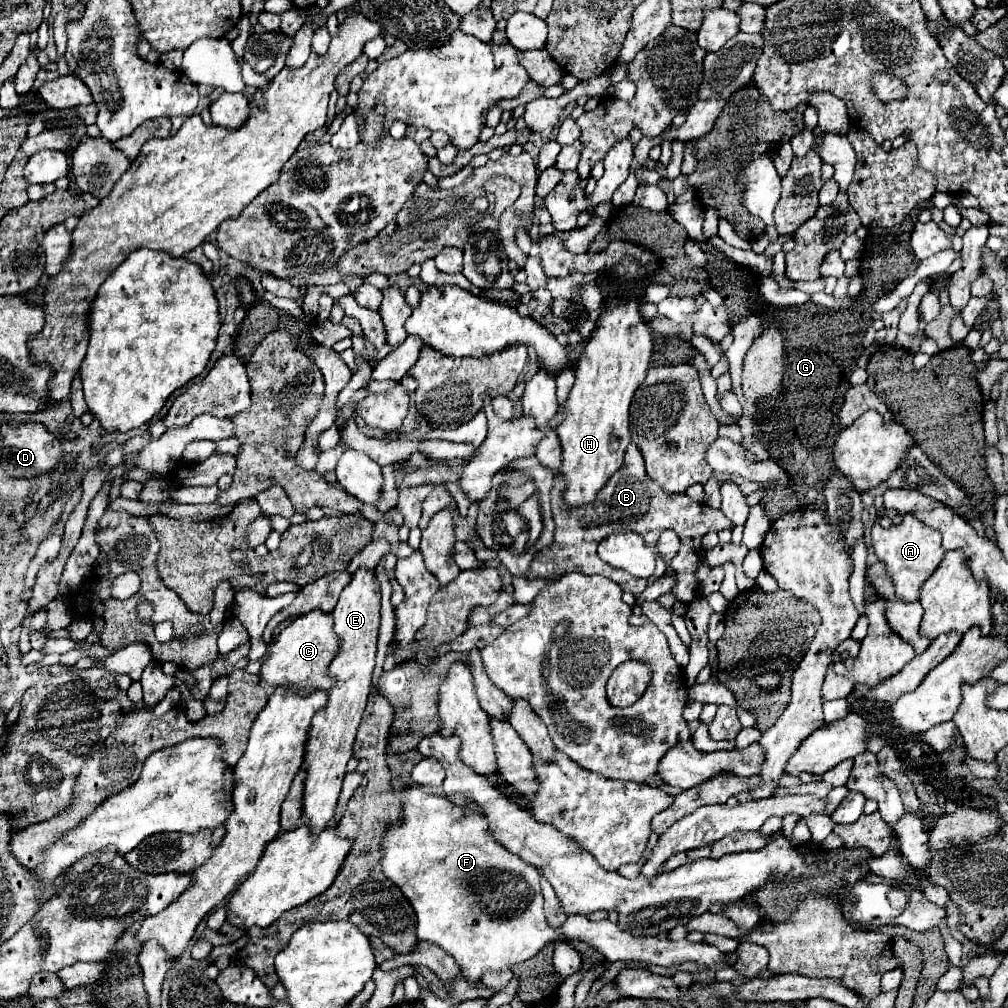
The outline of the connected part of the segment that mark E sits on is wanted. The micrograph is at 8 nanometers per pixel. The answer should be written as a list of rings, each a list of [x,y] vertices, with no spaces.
[[[359,568],[353,574],[353,580],[343,588],[333,616],[333,630],[341,640],[341,648],[333,662],[329,664],[329,676],[335,680],[329,690],[329,702],[325,708],[315,712],[311,720],[311,728],[307,732],[305,744],[305,786],[303,786],[303,820],[313,838],[317,838],[329,818],[333,816],[333,808],[337,804],[341,784],[345,778],[345,766],[351,758],[351,746],[355,740],[357,726],[361,722],[369,692],[371,692],[371,672],[375,666],[375,650],[377,650],[377,632],[379,632],[379,600],[381,590],[373,570]]]

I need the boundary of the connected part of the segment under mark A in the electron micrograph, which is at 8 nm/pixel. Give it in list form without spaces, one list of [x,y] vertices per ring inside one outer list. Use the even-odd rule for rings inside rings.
[[[911,514],[903,516],[899,524],[893,524],[889,528],[883,528],[879,524],[871,530],[871,544],[875,556],[885,564],[887,576],[893,580],[895,594],[903,602],[917,602],[919,600],[919,588],[921,584],[937,570],[941,564],[945,550],[941,546],[941,534],[937,530],[927,528]]]

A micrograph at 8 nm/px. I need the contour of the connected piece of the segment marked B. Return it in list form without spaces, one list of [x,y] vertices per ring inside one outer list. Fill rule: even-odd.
[[[635,444],[627,446],[623,468],[609,478],[607,486],[597,494],[597,500],[593,504],[581,506],[581,508],[567,508],[561,502],[563,488],[565,488],[565,482],[555,472],[555,482],[551,488],[551,512],[553,512],[553,520],[555,520],[553,544],[549,544],[549,548],[547,548],[549,552],[545,558],[541,558],[541,552],[537,552],[537,558],[533,558],[533,564],[529,566],[529,572],[525,576],[527,580],[535,580],[535,578],[553,580],[567,572],[601,574],[605,578],[615,580],[625,592],[631,592],[637,596],[645,586],[643,580],[633,578],[625,570],[611,568],[607,562],[599,560],[597,546],[609,532],[629,528],[629,530],[635,530],[637,534],[641,534],[645,544],[649,544],[649,548],[653,548],[659,538],[659,532],[671,528],[681,538],[681,548],[679,548],[677,556],[673,558],[673,562],[669,564],[669,568],[675,574],[675,586],[671,592],[675,594],[677,600],[689,604],[701,592],[701,586],[697,582],[697,566],[705,554],[701,538],[711,528],[717,528],[717,532],[721,532],[725,528],[733,528],[733,524],[723,516],[721,510],[715,510],[703,502],[693,502],[685,494],[667,494],[655,480],[649,480],[649,476],[645,472],[645,462],[643,462],[641,450],[637,450]],[[559,542],[563,542],[561,552],[559,552]]]

